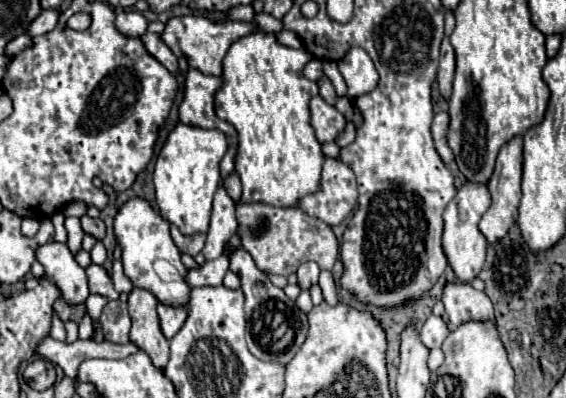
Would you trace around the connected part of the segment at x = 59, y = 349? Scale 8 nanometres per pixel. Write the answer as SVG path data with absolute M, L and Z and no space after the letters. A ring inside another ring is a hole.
M45 337L37 349L37 357L45 357L51 363L59 365L67 377L77 377L77 367L81 361L91 357L107 357L107 359L123 359L133 353L141 351L135 343L125 345L113 345L111 341L95 341L95 339L77 339L75 343L61 343L51 337Z

